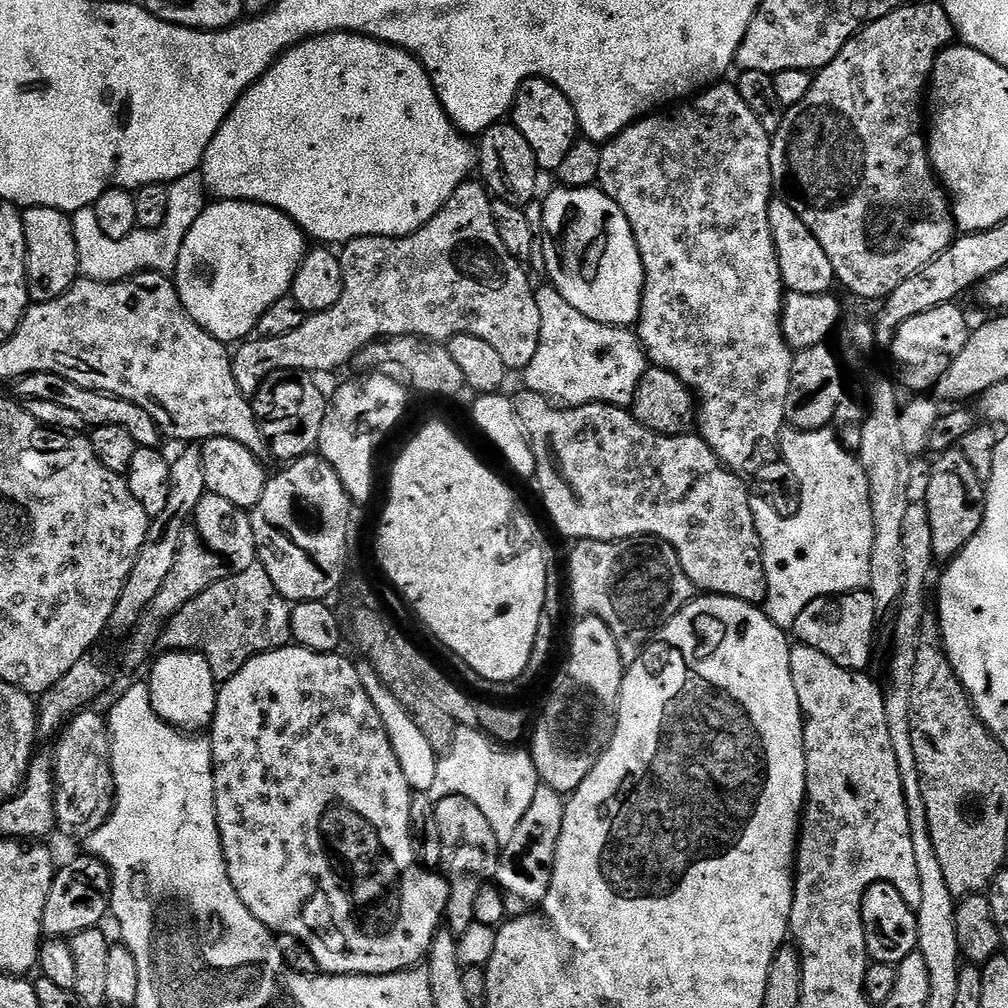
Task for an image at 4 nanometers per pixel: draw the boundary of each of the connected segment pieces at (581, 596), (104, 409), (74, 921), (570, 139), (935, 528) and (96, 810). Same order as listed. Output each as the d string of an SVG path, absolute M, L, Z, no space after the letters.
M648 538L582 540L573 548L568 572L566 568L566 588L572 591L572 604L577 613L596 616L610 626L626 666L633 664L654 633L697 595L698 589L686 578L678 554L668 544Z
M45 372L23 376L22 379L15 381L15 388L17 392L15 395L21 401L54 402L58 406L63 406L65 410L74 410L74 414L78 414L78 418L82 418L82 422L89 429L102 427L104 424L120 426L130 434L130 438L137 446L142 448L161 447L162 433L160 428L154 422L154 418L150 418L150 414L146 414L146 410L142 410L142 406L134 406L134 402L126 402L117 396L108 396L104 392L83 388L66 378L62 378L62 374L46 374Z
M83 854L77 860L72 860L69 864L60 864L56 870L56 877L52 880L50 894L46 898L46 910L42 910L42 933L48 938L71 938L84 932L88 928L103 925L110 912L110 901L112 899L112 874L108 867L97 860L91 854Z
M532 76L522 82L522 86L518 86L518 94L512 103L510 123L520 131L522 138L526 138L526 142L530 142L536 166L544 174L556 173L558 166L562 166L566 153L570 151L570 146L574 146L578 138L576 115L574 106L570 106L570 98L566 98L558 86L540 76Z
M959 450L939 453L935 457L933 476L928 480L928 489L922 496L922 503L930 514L930 530L934 533L934 554L936 560L947 562L956 556L978 534L984 521L986 488L974 474L974 466L966 462L966 454Z
M96 710L76 713L59 733L54 747L56 778L56 826L59 835L87 838L108 820L112 812L114 789L112 764L108 761L108 725Z

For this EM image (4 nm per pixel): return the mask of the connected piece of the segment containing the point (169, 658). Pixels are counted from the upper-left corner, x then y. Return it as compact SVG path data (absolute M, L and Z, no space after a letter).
M161 651L151 661L147 672L146 683L150 702L158 718L185 734L200 734L203 733L203 728L204 731L211 729L216 713L218 682L210 670L210 662L206 662L201 652Z

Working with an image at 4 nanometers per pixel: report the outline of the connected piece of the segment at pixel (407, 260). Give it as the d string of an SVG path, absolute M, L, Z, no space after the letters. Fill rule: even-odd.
M466 182L461 188L454 190L454 194L446 202L446 206L442 206L442 210L438 210L438 214L434 214L434 218L430 218L430 222L426 222L426 226L414 230L409 236L363 236L357 240L349 240L347 244L343 245L342 251L339 253L340 265L342 266L342 298L338 298L338 302L334 302L334 306L330 306L330 310L305 315L302 326L298 326L298 330L290 330L290 334L282 334L282 338L266 338L265 340L249 338L235 349L237 352L234 352L232 356L232 370L234 382L238 382L241 392L255 394L260 388L260 383L267 376L280 371L282 368L309 374L332 372L335 368L350 363L351 360L353 363L367 344L374 344L385 338L399 338L401 336L419 336L433 342L446 342L458 334L472 334L489 343L501 355L503 364L510 372L525 370L532 362L539 344L540 313L538 306L535 305L534 284L528 281L528 276L524 273L524 270L526 271L525 265L521 261L515 260L510 254L510 250L506 250L506 246L502 246L502 238L498 238L498 226L494 226L494 214L492 213L493 197L483 183L472 183Z

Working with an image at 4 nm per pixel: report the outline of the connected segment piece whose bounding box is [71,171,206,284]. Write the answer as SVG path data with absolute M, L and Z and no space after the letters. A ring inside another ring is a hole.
M194 171L172 181L167 185L167 190L168 209L162 226L137 228L135 232L131 232L129 236L121 240L106 238L106 234L98 230L98 218L94 218L92 207L71 213L80 276L112 284L115 280L126 280L137 276L139 272L175 273L182 242L186 234L190 234L190 226L198 222L198 214L202 214L202 210L206 207L206 199L204 200L206 189L199 171Z

